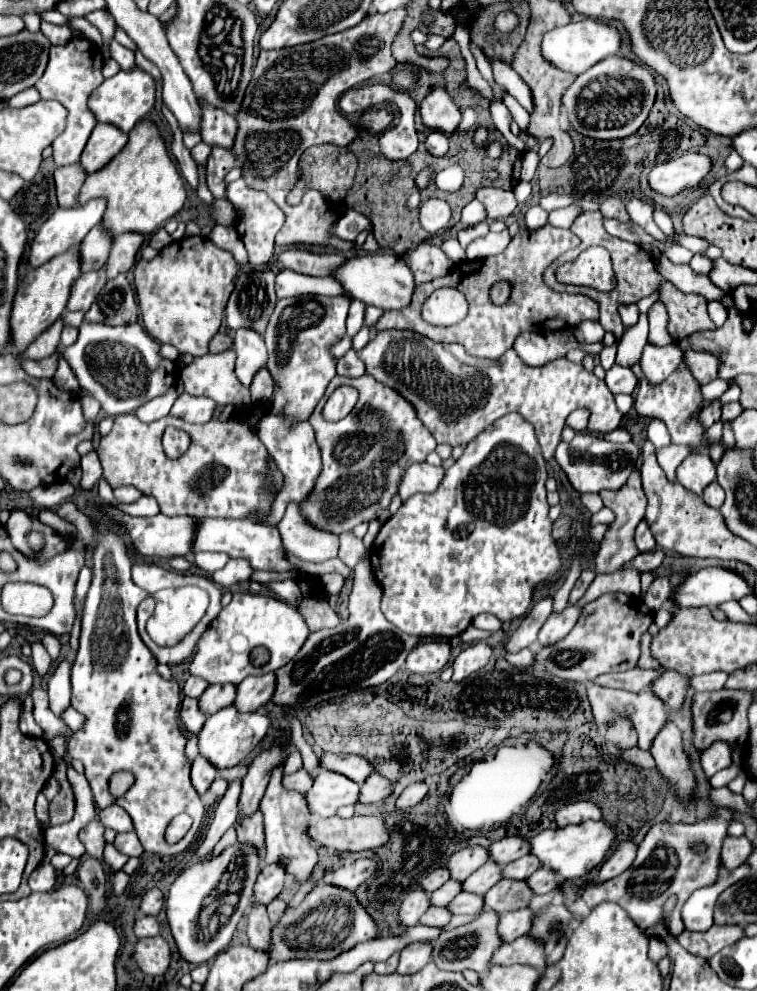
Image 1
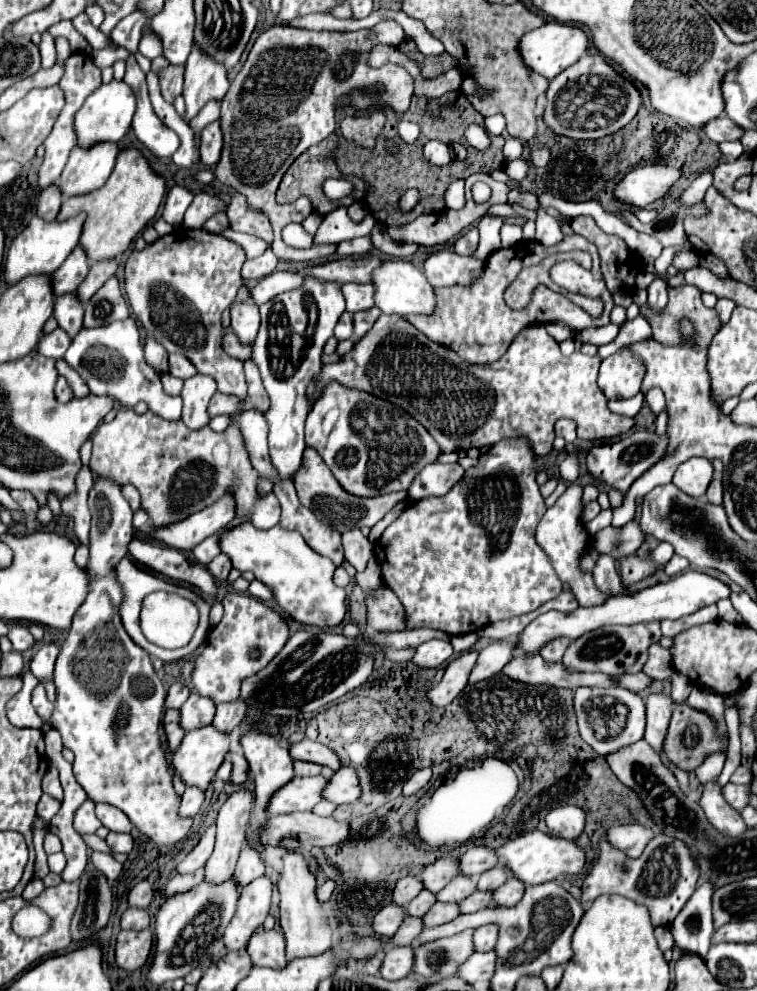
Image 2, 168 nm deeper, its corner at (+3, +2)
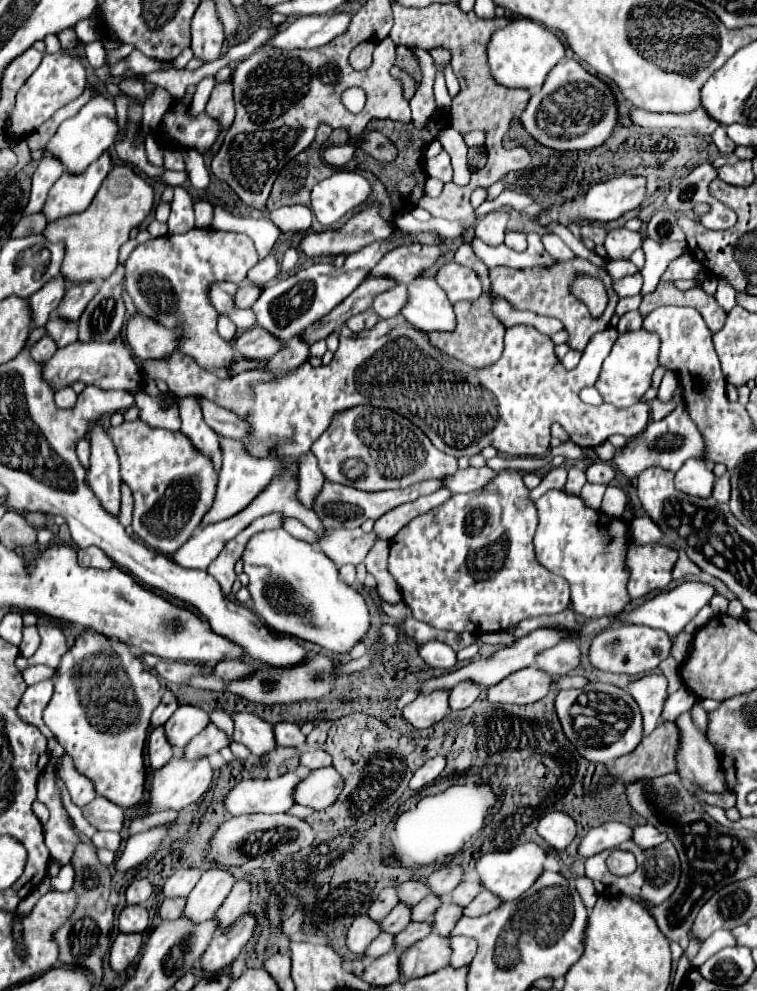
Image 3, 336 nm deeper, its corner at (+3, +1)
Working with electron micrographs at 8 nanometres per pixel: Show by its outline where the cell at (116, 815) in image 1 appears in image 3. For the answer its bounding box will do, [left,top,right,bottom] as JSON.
[82,797,124,831]

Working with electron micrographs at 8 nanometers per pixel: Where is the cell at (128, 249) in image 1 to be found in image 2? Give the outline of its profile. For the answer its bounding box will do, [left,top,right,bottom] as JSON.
[76,260,118,304]

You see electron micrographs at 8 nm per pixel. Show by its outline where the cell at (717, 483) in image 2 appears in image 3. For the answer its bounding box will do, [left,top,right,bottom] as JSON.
[712,475,730,503]

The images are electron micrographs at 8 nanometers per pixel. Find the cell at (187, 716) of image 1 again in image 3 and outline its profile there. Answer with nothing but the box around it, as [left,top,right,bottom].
[148,725,174,769]

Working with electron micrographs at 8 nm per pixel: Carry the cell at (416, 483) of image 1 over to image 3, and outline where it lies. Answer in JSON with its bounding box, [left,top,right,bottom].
[442,467,496,493]

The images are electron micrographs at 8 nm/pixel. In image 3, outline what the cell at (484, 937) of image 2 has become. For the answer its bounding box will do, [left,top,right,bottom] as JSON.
[450,937,478,967]

